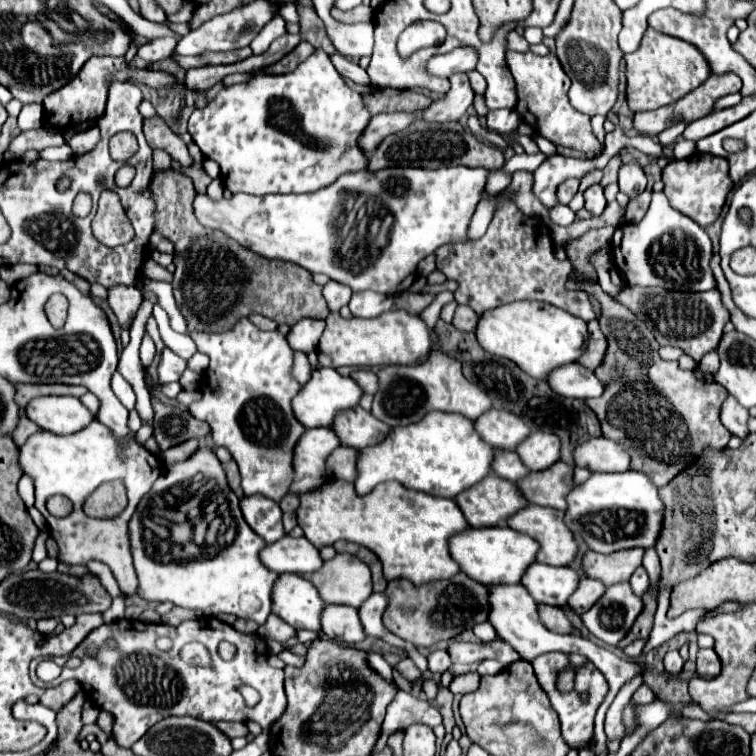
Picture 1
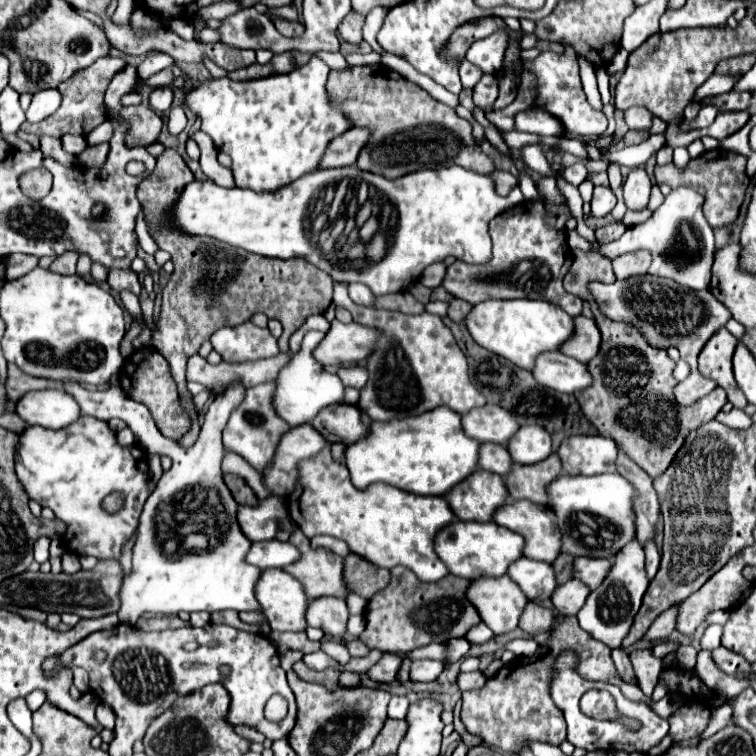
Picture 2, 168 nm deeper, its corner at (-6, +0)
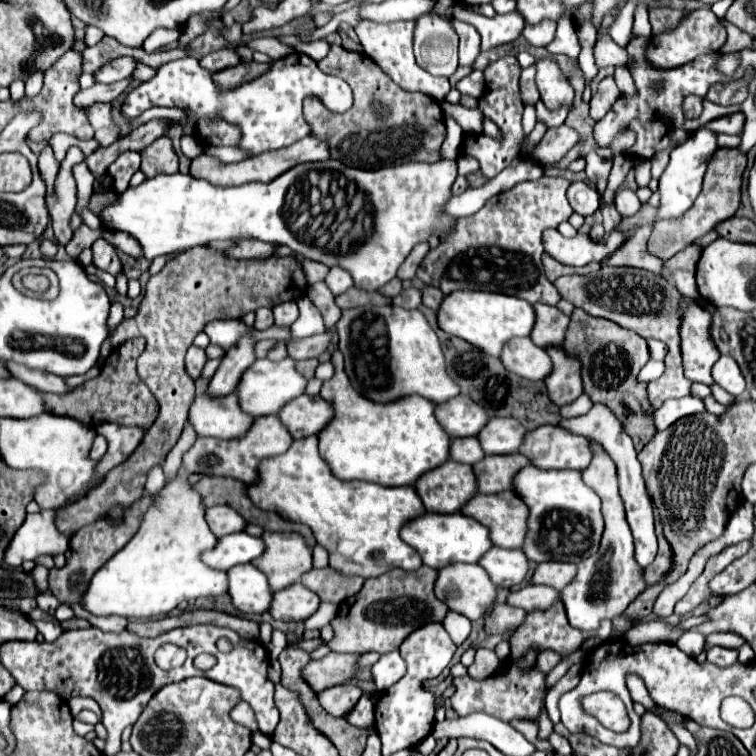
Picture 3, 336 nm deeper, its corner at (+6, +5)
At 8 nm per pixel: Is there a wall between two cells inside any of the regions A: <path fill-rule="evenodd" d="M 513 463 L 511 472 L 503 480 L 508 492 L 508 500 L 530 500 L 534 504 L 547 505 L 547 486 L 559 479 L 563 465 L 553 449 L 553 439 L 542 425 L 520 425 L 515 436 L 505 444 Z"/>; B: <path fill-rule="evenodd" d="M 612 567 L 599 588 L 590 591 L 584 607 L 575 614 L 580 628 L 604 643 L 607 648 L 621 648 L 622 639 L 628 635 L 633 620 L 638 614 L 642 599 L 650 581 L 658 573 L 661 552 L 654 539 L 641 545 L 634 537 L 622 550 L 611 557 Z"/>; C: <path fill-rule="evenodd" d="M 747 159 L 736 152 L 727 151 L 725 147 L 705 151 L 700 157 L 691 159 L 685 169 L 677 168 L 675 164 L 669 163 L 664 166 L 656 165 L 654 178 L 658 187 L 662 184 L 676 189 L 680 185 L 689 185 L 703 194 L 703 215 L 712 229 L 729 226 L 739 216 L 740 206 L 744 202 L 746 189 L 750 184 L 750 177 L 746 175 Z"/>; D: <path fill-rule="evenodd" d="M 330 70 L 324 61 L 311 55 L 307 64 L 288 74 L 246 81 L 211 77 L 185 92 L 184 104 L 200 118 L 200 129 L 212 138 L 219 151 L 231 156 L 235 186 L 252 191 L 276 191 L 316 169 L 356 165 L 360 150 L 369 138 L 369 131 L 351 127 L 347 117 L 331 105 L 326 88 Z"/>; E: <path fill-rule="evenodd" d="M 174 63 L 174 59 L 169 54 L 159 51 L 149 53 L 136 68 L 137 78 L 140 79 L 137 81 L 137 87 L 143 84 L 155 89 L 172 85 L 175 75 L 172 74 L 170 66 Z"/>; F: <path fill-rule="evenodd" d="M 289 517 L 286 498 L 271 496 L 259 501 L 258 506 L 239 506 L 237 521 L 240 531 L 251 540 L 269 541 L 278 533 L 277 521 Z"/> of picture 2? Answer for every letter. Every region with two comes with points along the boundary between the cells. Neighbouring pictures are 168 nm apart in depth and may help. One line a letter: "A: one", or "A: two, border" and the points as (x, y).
A: two, border (553, 451), (545, 459), (541, 459), (536, 463), (513, 463)
B: two, border (643, 545), (644, 569), (650, 579)
C: one
D: two, border (350, 127), (337, 135), (327, 145), (319, 160), (319, 168)
E: two, border (169, 67), (164, 67), (147, 78), (140, 80)
F: one

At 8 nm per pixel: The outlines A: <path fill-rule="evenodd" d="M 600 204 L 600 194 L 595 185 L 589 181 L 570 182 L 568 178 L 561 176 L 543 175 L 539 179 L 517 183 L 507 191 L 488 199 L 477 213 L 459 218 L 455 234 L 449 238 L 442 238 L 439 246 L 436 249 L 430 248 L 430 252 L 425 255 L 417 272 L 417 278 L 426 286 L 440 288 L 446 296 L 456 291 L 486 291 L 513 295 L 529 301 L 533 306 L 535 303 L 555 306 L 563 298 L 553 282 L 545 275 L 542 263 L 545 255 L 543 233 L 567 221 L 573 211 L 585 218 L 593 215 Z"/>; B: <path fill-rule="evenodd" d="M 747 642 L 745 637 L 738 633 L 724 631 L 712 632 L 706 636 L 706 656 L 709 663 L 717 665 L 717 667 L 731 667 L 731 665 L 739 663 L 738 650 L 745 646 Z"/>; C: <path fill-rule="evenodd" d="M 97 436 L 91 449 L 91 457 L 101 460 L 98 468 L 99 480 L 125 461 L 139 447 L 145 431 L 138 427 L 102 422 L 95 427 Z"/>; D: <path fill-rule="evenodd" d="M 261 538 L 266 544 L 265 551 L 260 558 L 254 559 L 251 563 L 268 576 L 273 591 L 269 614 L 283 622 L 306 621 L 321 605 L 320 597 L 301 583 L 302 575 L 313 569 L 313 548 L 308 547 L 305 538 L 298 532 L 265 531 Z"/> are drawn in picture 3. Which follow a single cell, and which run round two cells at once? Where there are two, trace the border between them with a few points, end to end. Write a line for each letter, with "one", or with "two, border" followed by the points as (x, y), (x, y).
A: two, border (571, 182), (567, 188), (566, 196), (573, 210)
B: two, border (706, 648), (716, 645), (737, 650)
C: two, border (97, 434), (100, 433), (107, 442), (107, 449), (101, 459)
D: two, border (300, 582), (294, 582), (273, 592)

